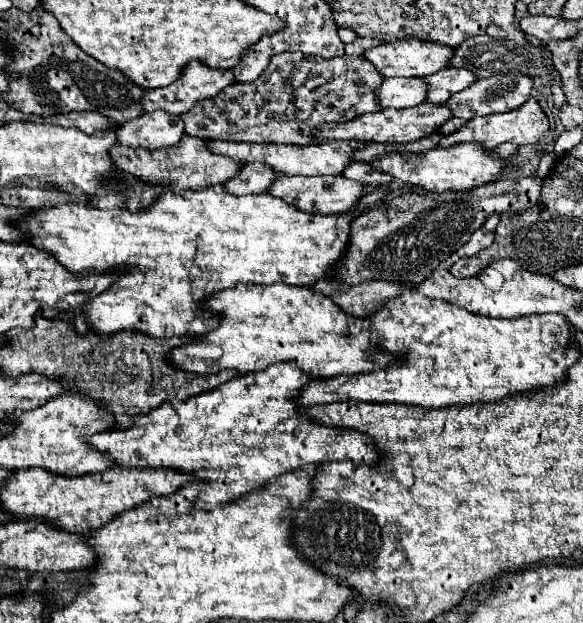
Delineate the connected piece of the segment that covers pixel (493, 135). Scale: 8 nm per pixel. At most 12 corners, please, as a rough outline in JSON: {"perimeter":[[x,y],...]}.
{"perimeter":[[534,98],[518,110],[468,120],[438,146],[536,144],[548,118]]}

